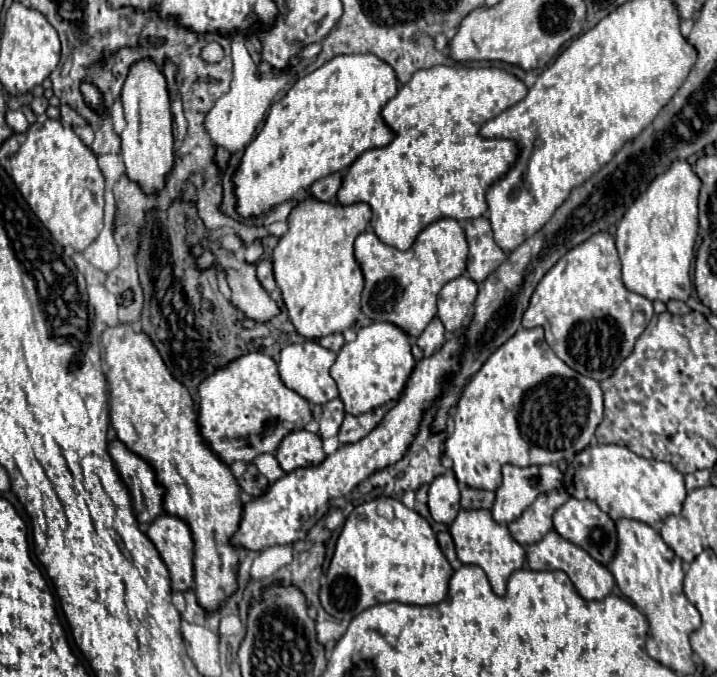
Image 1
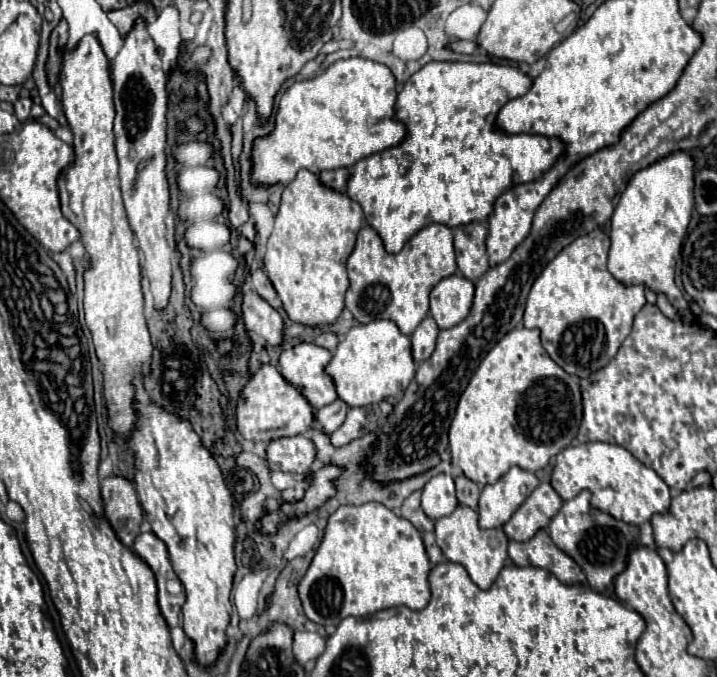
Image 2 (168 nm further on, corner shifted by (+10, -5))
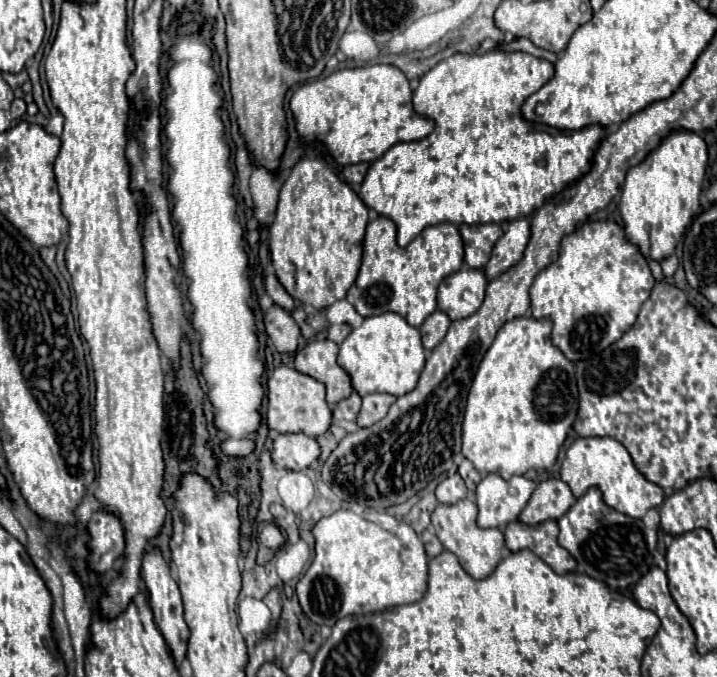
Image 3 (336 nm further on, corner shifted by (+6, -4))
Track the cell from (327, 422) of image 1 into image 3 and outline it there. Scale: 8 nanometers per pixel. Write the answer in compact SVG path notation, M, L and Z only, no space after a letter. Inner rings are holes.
M352 393L348 399L340 401L332 411L334 411L334 419L346 419L346 421L354 421L356 415L360 413L360 405L362 405L362 397L358 393Z

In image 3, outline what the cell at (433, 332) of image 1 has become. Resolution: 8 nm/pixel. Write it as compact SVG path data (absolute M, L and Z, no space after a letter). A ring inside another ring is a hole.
M434 311L422 325L420 325L420 333L422 333L422 343L424 349L430 351L434 349L446 335L448 327L450 327L450 317L444 311Z

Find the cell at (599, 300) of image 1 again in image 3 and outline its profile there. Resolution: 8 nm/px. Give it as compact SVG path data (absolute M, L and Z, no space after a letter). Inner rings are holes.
M586 221L574 233L562 239L560 257L552 265L548 265L542 273L538 273L538 277L534 279L530 287L532 299L530 309L536 319L540 317L552 319L554 323L552 343L570 361L580 361L602 353L602 349L618 341L618 337L622 337L622 333L626 333L634 325L642 303L650 297L652 287L654 275L648 267L648 261L640 253L640 249L626 239L624 229L614 221Z

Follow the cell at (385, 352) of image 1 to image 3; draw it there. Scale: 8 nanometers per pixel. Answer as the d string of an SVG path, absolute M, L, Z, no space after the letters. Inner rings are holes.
M382 313L366 317L364 323L344 339L338 353L338 363L350 373L354 391L358 395L366 393L390 393L404 395L416 387L418 377L424 369L424 347L420 331L406 323L398 313Z

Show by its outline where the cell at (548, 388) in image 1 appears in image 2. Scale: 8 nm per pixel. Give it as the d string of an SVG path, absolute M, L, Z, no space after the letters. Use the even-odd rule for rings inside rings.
M522 328L508 332L480 362L478 370L470 378L466 390L462 392L450 430L450 454L452 464L462 470L462 474L480 484L494 484L512 466L536 472L550 464L552 456L558 456L576 438L582 424L582 394L578 378L566 374L542 348L540 332Z

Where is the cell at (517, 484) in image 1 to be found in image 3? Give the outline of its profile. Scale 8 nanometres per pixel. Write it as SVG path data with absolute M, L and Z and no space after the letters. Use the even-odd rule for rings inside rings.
M488 473L476 485L478 525L504 529L508 523L516 521L534 487L536 483L526 477L512 477L506 481L498 473Z

